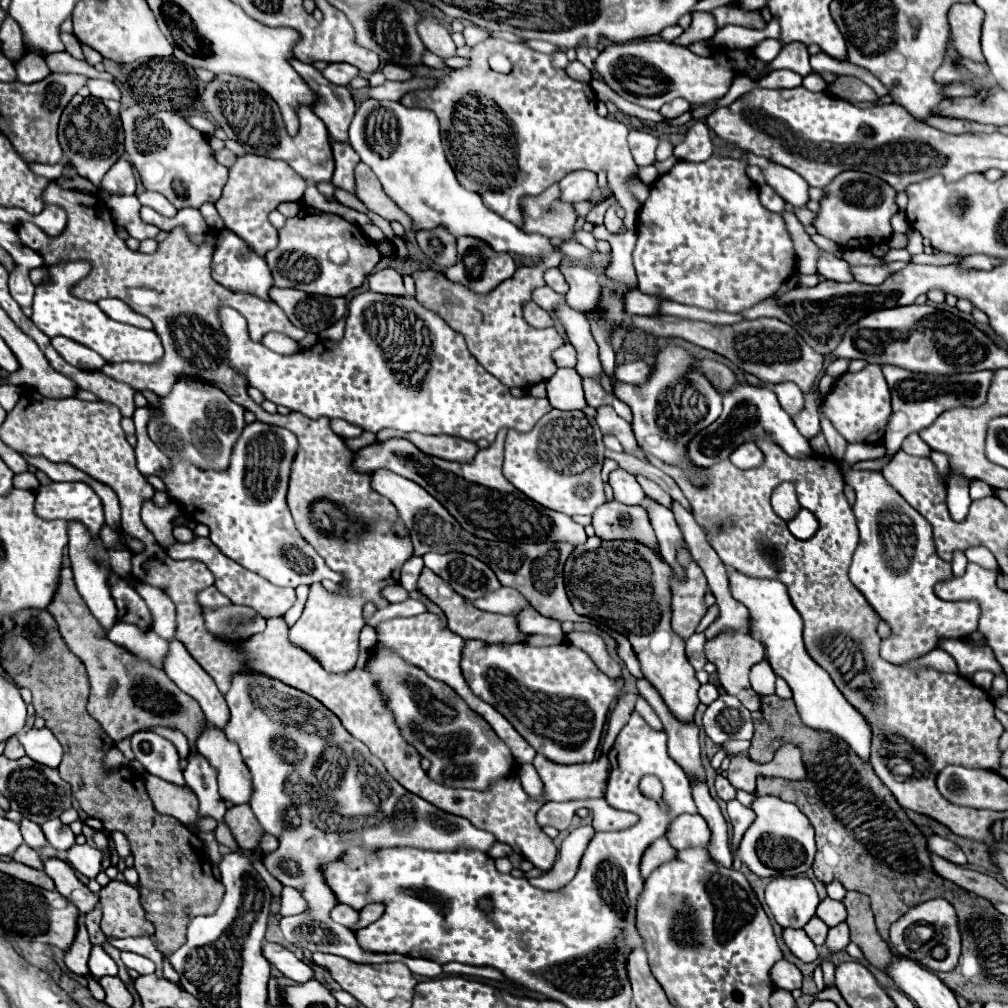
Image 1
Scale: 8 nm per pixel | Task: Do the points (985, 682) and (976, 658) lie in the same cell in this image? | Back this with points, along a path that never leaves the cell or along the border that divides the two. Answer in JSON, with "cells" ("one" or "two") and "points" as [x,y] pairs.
{"cells":"two","points":[[972,680],[973,675],[981,670],[991,671],[995,676]]}

